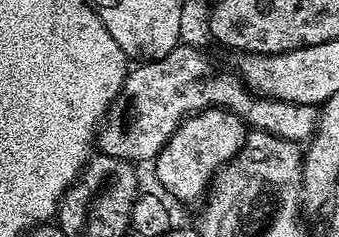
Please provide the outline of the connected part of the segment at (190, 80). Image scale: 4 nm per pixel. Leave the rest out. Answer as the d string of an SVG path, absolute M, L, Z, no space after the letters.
M187 42L180 43L178 48L169 50L165 58L148 60L132 67L128 71L125 82L117 94L99 125L97 133L97 148L102 155L128 160L130 164L142 166L143 163L154 161L160 150L173 138L173 134L181 126L181 122L188 116L195 116L207 108L224 108L243 120L248 129L256 132L268 132L277 138L306 142L315 132L315 124L319 121L317 108L313 105L297 105L289 102L271 100L269 97L258 96L244 86L242 80L234 71L218 72L211 65L211 60L203 52L190 48Z

